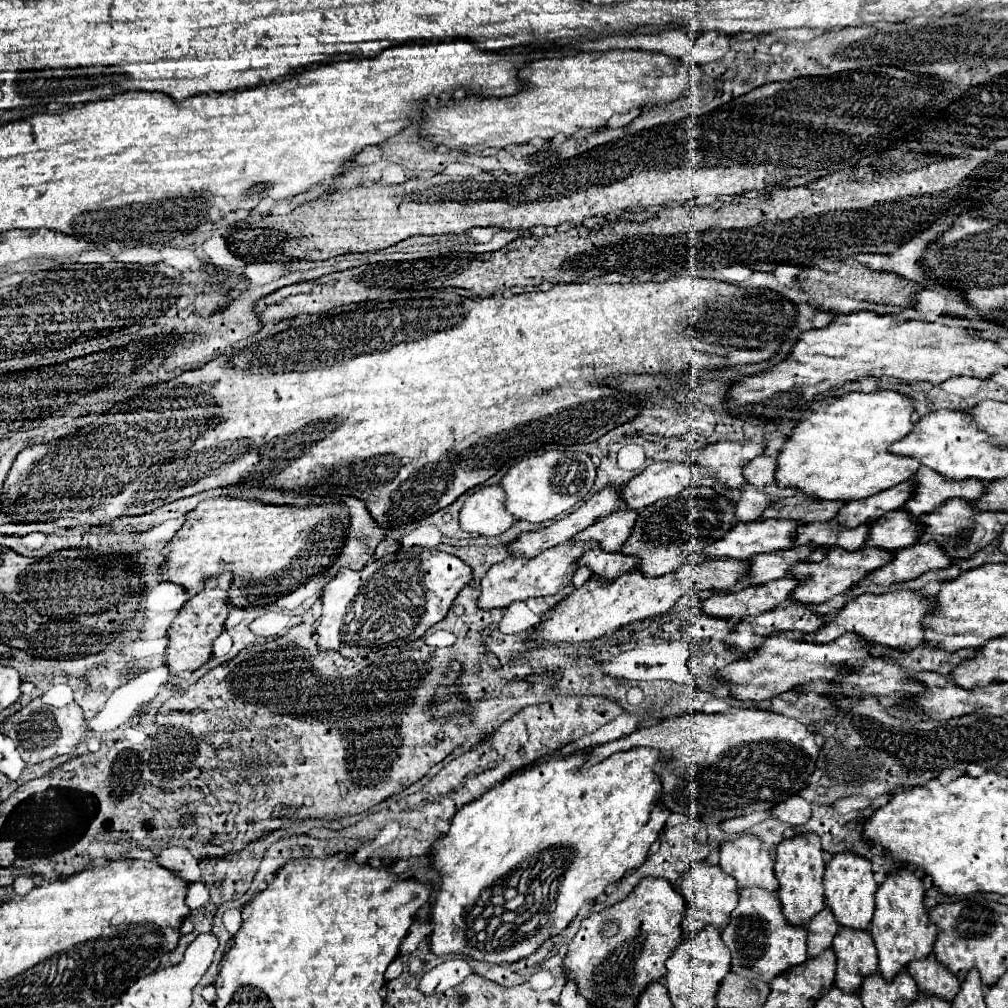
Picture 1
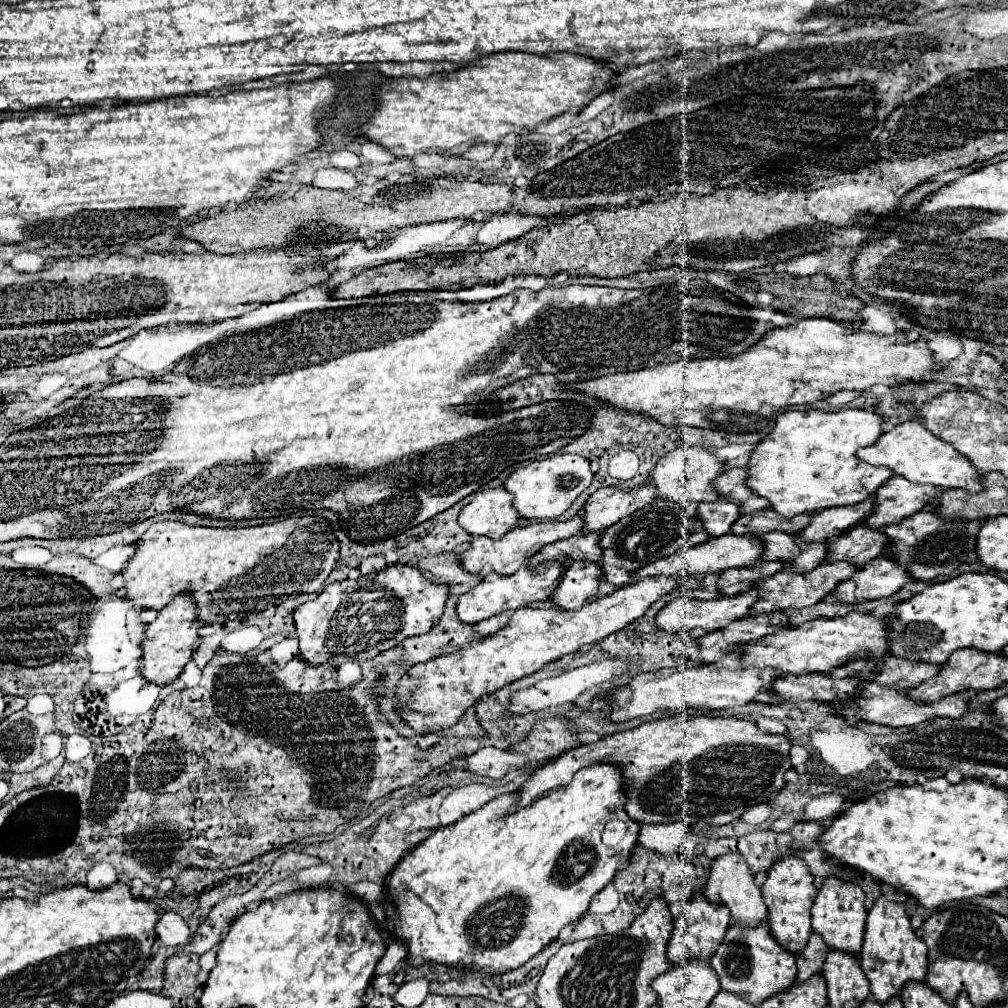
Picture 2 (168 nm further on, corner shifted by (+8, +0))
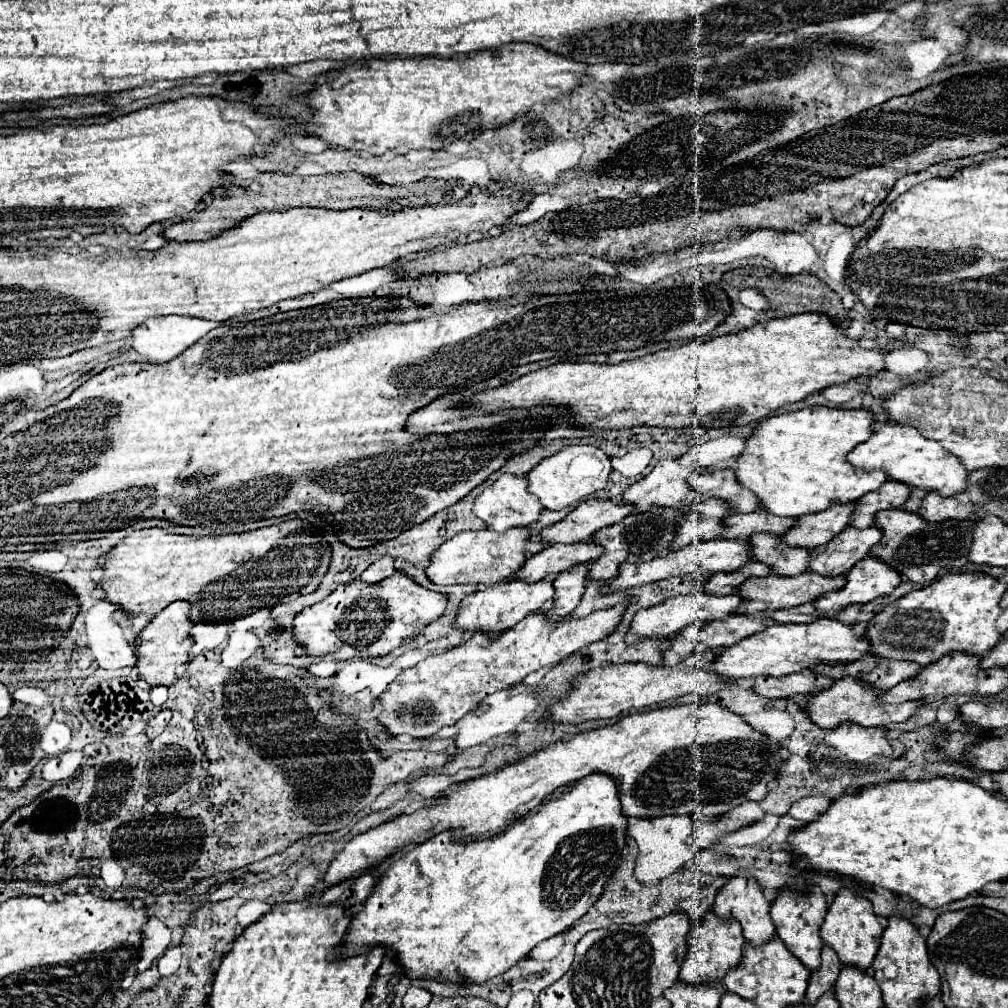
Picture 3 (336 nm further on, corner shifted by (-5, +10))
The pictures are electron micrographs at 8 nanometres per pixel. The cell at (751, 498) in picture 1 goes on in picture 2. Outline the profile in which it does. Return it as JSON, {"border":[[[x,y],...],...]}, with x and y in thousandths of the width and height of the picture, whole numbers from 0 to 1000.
{"border":[[[713,492],[709,498],[695,498],[691,502],[691,510],[697,516],[697,522],[703,528],[703,532],[721,530],[727,522],[727,516],[735,512],[731,508],[731,500],[727,500],[727,496],[719,496],[717,492]]]}

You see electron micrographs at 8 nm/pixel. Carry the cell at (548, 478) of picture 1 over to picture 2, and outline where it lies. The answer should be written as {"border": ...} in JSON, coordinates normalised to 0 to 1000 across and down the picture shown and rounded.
{"border":[[[549,450],[511,466],[499,480],[503,488],[509,490],[509,504],[517,514],[525,516],[551,516],[555,514],[570,494],[586,480],[588,468],[584,456],[572,450]]]}

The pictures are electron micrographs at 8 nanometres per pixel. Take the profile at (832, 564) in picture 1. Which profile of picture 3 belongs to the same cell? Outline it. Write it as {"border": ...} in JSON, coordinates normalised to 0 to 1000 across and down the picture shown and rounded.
{"border":[[[796,567],[796,569],[792,569],[792,571],[786,571],[786,573],[762,569],[762,571],[758,571],[758,573],[742,573],[742,575],[732,583],[732,589],[736,589],[738,599],[741,599],[741,607],[778,605],[778,603],[788,603],[788,601],[800,599],[800,597],[808,597],[808,595],[813,593],[815,589],[827,587],[827,585],[835,583],[837,579],[839,579],[839,573],[837,573],[837,571],[817,573],[817,571],[808,569],[808,567]]]}

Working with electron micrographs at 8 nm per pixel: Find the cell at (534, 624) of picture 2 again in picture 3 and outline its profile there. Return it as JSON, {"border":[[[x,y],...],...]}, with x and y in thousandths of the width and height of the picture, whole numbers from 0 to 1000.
{"border":[[[621,597],[603,605],[591,605],[575,615],[558,613],[554,617],[548,617],[542,609],[532,607],[524,609],[510,623],[494,629],[490,635],[484,629],[470,629],[462,639],[425,651],[411,663],[399,665],[375,690],[375,698],[379,700],[375,716],[391,730],[397,730],[397,716],[401,714],[411,722],[403,724],[403,728],[433,728],[440,720],[448,720],[460,708],[468,706],[484,688],[510,681],[518,677],[520,671],[534,667],[536,663],[552,661],[571,645],[607,629],[617,615],[619,603]]]}

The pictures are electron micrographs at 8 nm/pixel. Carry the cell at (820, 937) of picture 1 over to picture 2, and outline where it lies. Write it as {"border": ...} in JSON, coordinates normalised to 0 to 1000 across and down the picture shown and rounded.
{"border":[[[807,925],[803,929],[803,935],[795,942],[795,946],[791,948],[791,960],[793,960],[791,974],[797,974],[803,968],[814,964],[814,958],[816,958],[820,944],[822,944],[822,940],[818,940],[818,935],[814,933],[814,929],[811,929],[811,925]]]}

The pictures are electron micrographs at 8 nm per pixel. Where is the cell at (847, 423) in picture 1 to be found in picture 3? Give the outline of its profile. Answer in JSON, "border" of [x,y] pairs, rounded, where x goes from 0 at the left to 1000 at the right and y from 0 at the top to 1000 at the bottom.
{"border":[[[806,403],[806,405],[792,407],[792,409],[760,415],[742,433],[740,444],[730,456],[728,472],[732,478],[736,478],[738,484],[750,490],[754,504],[768,512],[794,514],[798,510],[815,508],[825,500],[849,498],[857,490],[871,486],[875,478],[881,476],[881,472],[873,466],[859,468],[839,458],[841,448],[851,438],[857,438],[863,435],[865,431],[863,423],[865,423],[865,409],[861,407],[833,407],[833,405],[819,405],[819,403]]]}

